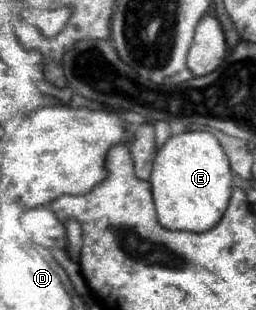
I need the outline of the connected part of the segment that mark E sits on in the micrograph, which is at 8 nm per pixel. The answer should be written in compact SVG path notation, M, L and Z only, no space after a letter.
M187 131L169 137L167 143L157 151L149 179L159 225L171 231L191 233L213 229L227 211L231 181L229 159L209 131Z

